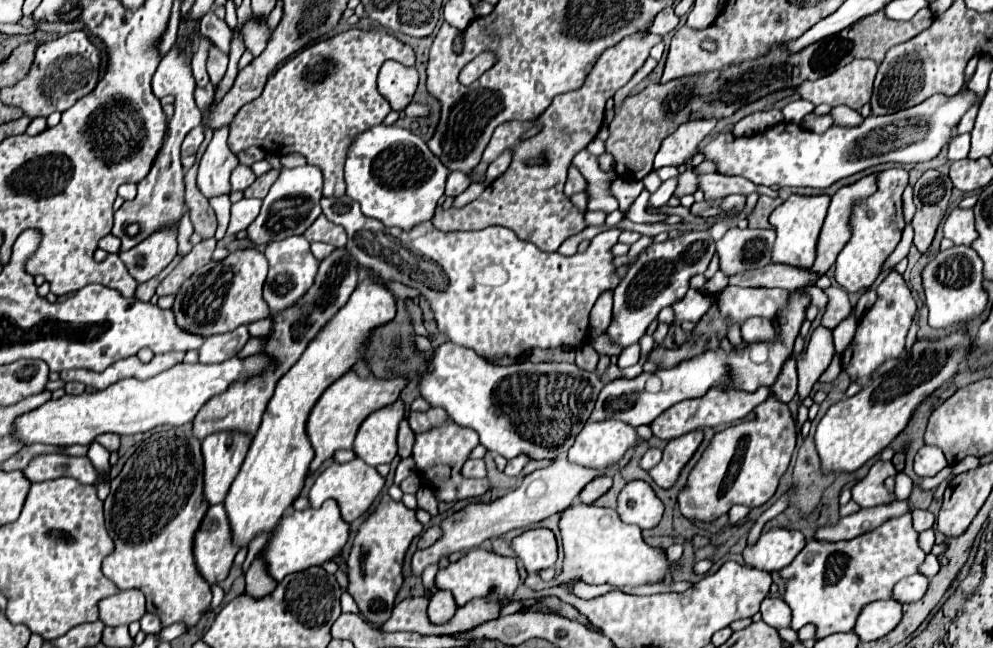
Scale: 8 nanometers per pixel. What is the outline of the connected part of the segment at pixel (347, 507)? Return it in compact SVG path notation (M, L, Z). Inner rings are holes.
M355 458L355 460L351 460L351 462L347 462L347 464L337 464L337 462L333 462L317 480L315 480L315 484L313 484L313 488L311 488L311 492L309 492L309 506L311 508L319 508L325 500L337 500L337 504L339 504L339 510L341 510L341 518L345 520L345 522L353 522L353 520L357 520L361 514L365 514L365 510L373 504L373 500L377 498L377 494L381 492L381 488L383 488L383 484L385 484L385 480L379 476L379 472L373 468L373 466L369 466L369 464L365 464L363 460L359 460L359 458Z

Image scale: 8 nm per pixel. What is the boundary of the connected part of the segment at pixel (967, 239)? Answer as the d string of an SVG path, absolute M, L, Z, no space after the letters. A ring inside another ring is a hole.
M955 208L943 224L943 234L945 234L945 238L953 240L955 244L971 246L971 242L977 238L977 230L975 230L975 222L973 222L973 210Z

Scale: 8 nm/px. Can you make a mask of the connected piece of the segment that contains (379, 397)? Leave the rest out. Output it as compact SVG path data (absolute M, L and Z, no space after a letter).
M349 370L335 384L331 384L323 392L323 396L319 398L319 402L315 404L315 408L313 408L313 412L311 412L309 420L307 420L307 436L309 436L309 440L313 444L313 450L315 450L315 458L311 462L311 472L317 470L337 450L351 448L361 422L369 414L373 414L375 410L385 408L385 406L391 406L399 398L401 390L407 384L409 384L409 378L407 376L399 376L397 372L395 372L393 378L379 380L375 376L361 378L355 370Z

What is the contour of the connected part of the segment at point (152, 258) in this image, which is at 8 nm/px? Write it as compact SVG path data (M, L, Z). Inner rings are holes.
M177 226L163 228L137 244L135 248L121 252L119 258L127 266L137 284L155 278L177 254Z

